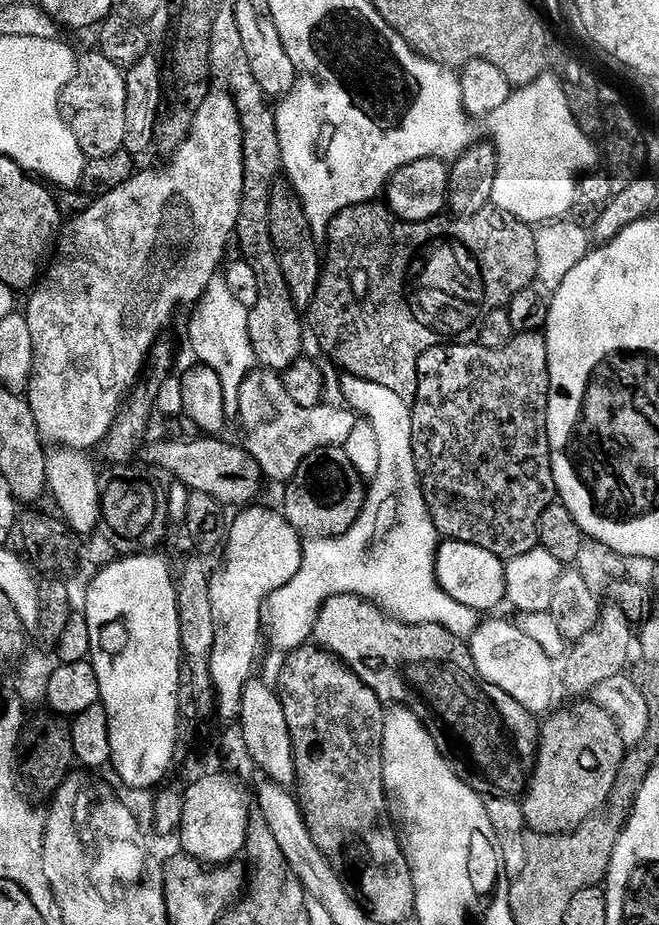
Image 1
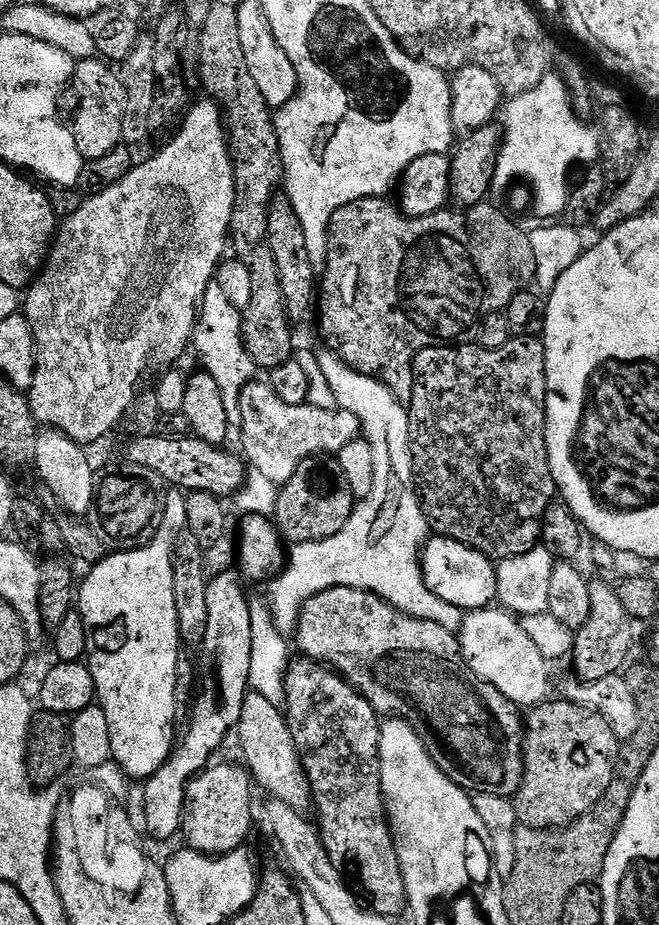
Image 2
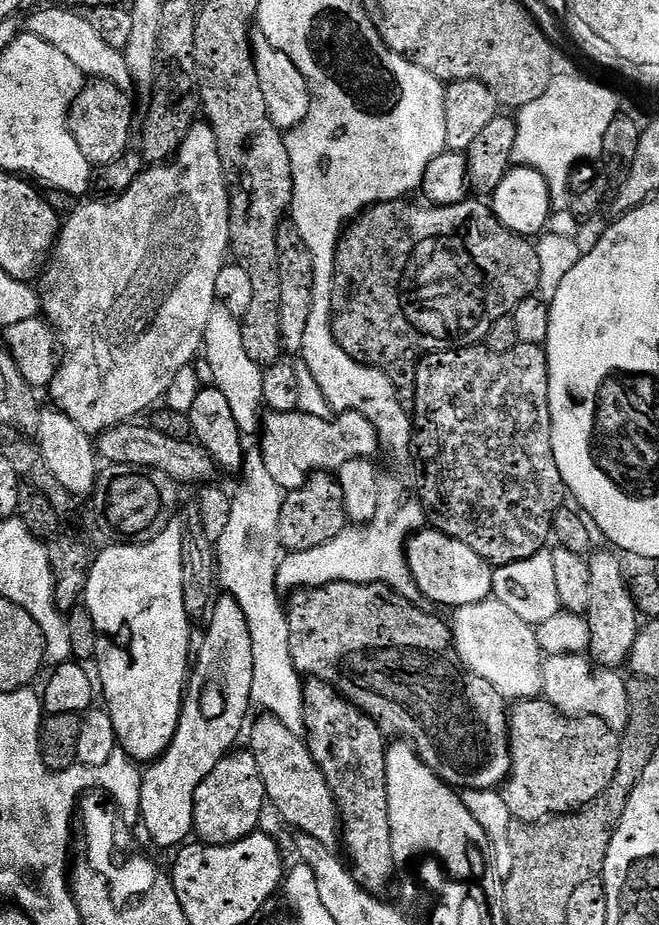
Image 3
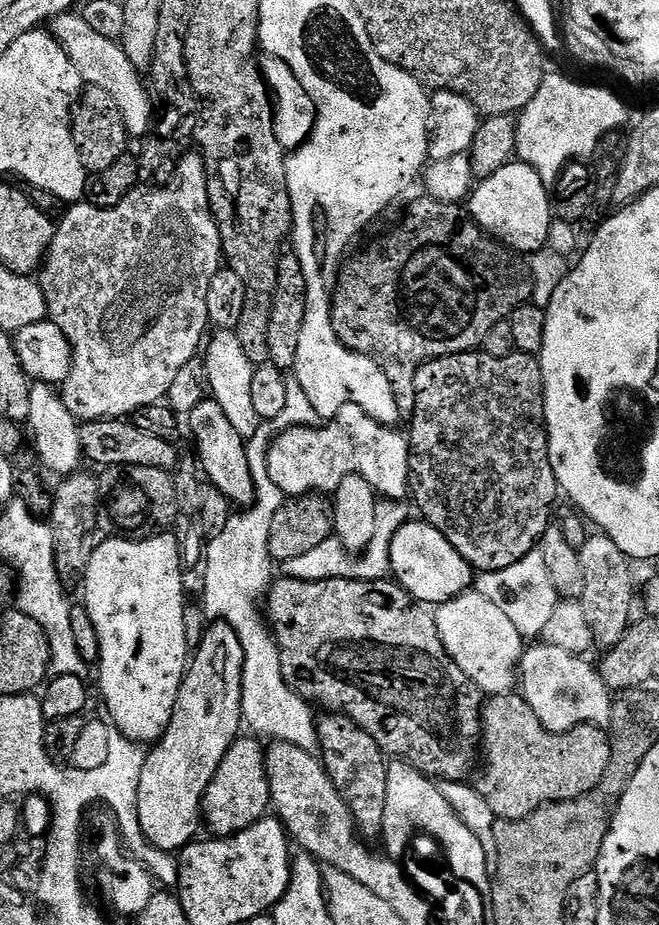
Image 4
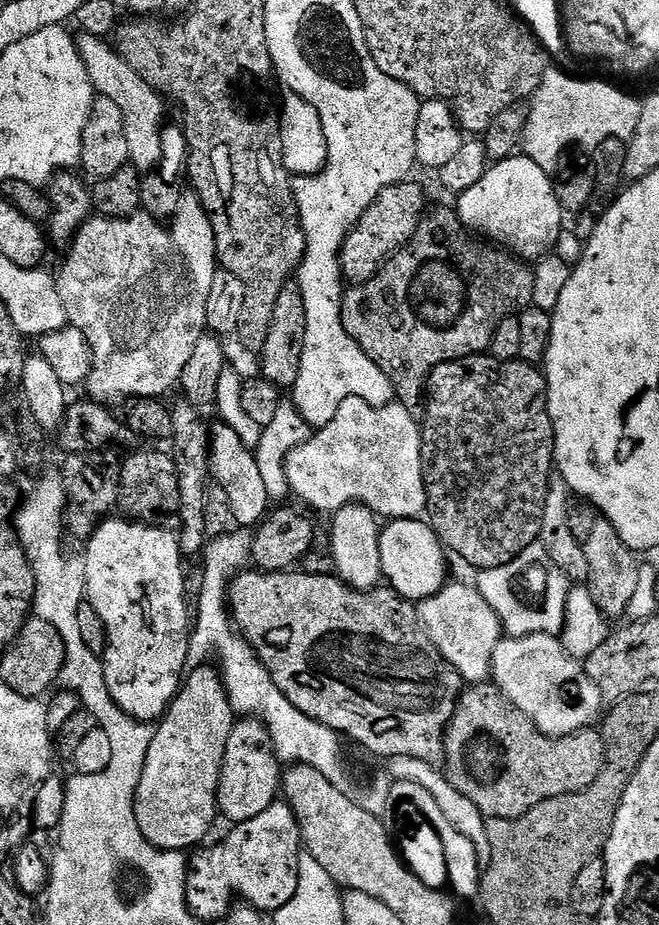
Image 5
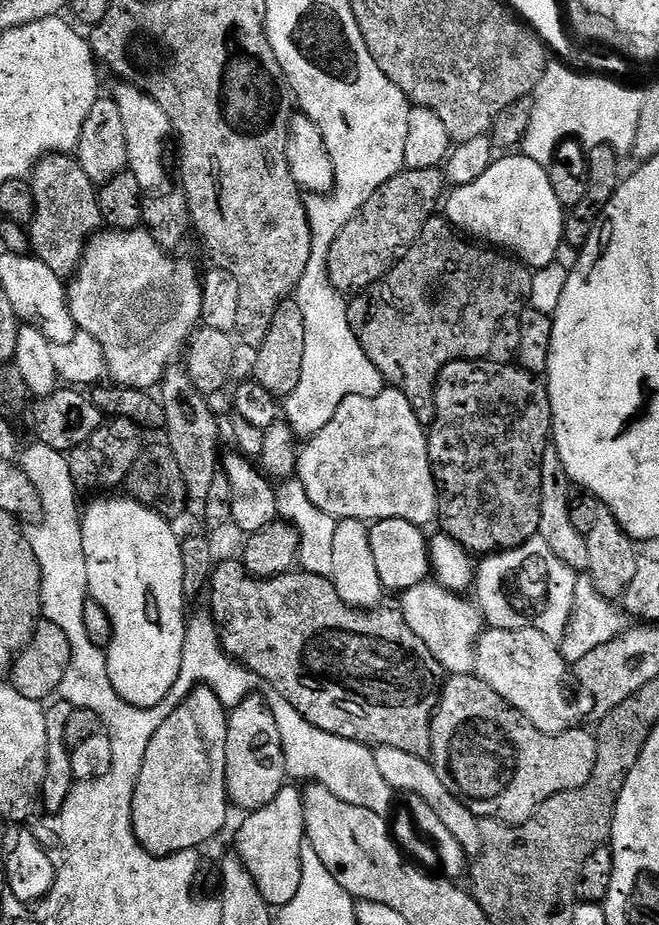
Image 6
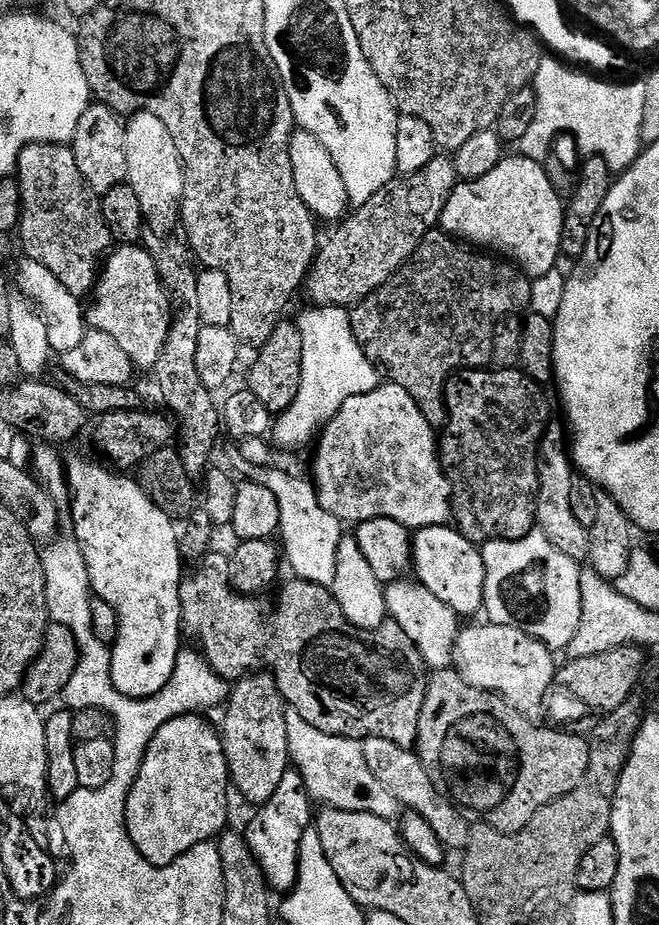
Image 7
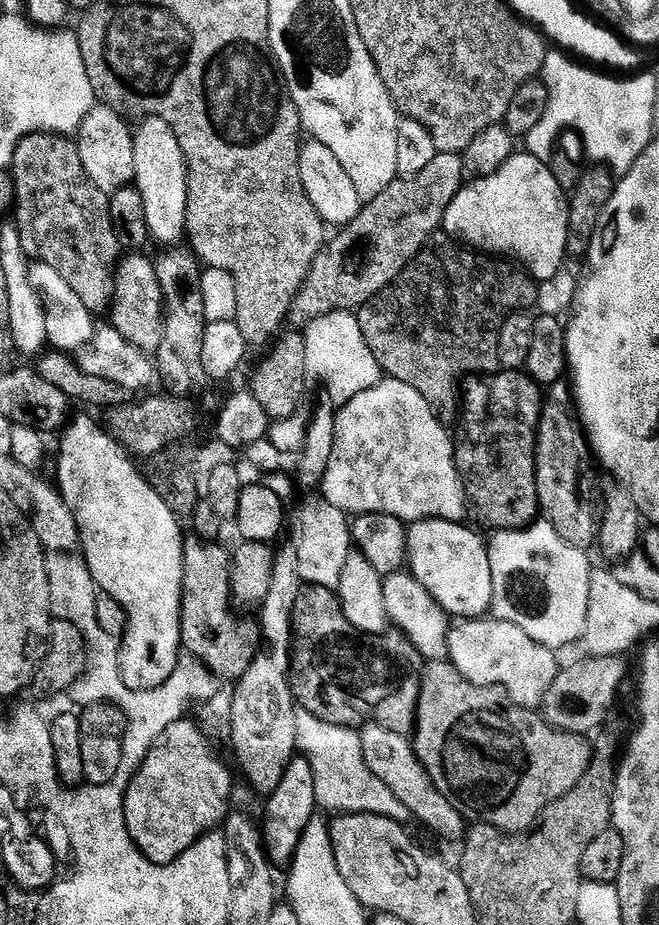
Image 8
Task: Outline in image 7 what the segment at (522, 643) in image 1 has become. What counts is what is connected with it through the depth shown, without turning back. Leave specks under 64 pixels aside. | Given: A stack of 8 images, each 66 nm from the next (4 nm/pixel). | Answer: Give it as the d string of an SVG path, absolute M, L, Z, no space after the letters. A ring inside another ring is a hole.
M408 578L387 585L384 596L385 606L388 607L387 615L398 627L406 630L410 642L418 646L429 669L452 668L456 655L456 638L460 635L462 627L461 617L457 616L454 610L450 610L446 602L438 602L438 598L434 598L434 594L426 590L426 586Z

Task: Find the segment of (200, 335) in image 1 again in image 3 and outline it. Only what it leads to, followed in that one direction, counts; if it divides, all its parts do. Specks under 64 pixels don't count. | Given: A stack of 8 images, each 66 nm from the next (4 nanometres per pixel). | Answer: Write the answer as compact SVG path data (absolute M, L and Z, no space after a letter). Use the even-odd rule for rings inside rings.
M222 306L217 307L216 311L210 314L210 322L206 322L202 356L208 359L208 368L212 371L211 383L218 390L222 390L222 394L226 394L226 402L234 413L234 422L238 422L238 430L245 437L255 437L262 422L260 408L262 409L264 404L262 368L253 362L242 346L240 320L230 315Z

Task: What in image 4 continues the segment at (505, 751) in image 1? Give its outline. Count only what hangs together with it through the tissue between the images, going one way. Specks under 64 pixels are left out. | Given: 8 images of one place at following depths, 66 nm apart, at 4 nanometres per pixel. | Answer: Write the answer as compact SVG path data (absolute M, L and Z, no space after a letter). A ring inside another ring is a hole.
M282 576L275 579L269 587L264 600L264 612L279 648L283 677L301 697L318 706L320 704L326 707L324 709L331 713L350 717L358 726L362 726L362 730L366 730L366 734L370 734L370 738L374 738L374 742L378 742L378 746L389 757L412 765L429 778L435 778L437 781L459 780L464 782L473 775L478 764L478 749L482 744L482 709L486 700L477 684L470 678L466 678L466 674L462 674L462 666L458 666L458 662L450 658L438 634L436 617L429 605L415 600L392 578L383 580L300 580Z

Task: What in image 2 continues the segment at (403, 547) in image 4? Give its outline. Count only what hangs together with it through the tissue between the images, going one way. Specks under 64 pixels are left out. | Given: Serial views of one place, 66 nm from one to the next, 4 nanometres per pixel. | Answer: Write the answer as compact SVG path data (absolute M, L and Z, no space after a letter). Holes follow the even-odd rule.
M446 536L429 539L422 553L424 580L438 598L458 606L461 610L479 610L489 607L497 599L496 564L489 557Z

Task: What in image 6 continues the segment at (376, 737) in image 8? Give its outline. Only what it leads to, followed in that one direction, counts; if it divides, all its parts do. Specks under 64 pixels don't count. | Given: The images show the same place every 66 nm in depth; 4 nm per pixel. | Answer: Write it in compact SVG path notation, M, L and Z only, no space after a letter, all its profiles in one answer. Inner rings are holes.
M394 746L377 748L375 753L378 771L381 772L382 778L386 778L393 793L404 792L403 794L408 796L422 798L422 802L426 802L426 806L430 806L430 810L434 810L434 814L438 814L438 818L442 818L442 826L446 826L446 830L450 830L450 834L454 834L458 846L462 846L465 857L472 862L477 860L482 854L481 817L475 816L458 797L450 794L450 790L446 790L446 786L442 786L431 763L425 757L406 754L406 750L394 750Z

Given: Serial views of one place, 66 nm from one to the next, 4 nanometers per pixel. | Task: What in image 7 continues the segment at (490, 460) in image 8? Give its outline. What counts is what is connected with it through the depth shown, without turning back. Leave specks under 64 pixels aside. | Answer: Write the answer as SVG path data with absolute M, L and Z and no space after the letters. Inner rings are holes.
M519 367L470 368L448 381L446 427L439 441L440 455L452 482L455 527L469 540L521 540L537 527L540 443L550 423L544 392L541 384L531 380Z

